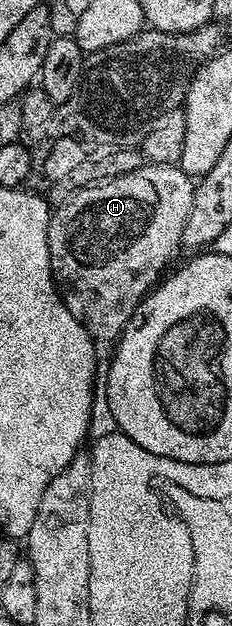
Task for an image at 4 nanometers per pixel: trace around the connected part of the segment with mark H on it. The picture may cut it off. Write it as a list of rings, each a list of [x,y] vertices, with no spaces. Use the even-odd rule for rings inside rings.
[[[144,163],[130,171],[130,175],[118,175],[80,190],[51,214],[48,250],[52,278],[56,280],[60,297],[74,319],[81,321],[85,331],[97,342],[112,343],[119,338],[144,294],[161,280],[162,274],[173,264],[172,256],[181,252],[180,240],[190,215],[193,188],[193,178],[176,165]]]

